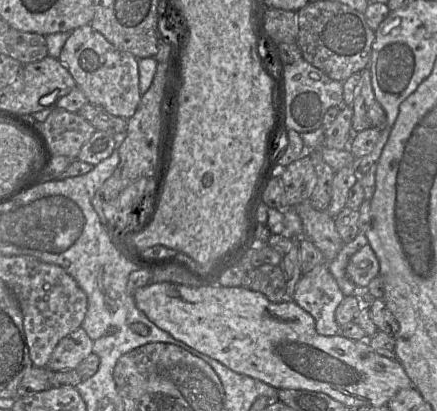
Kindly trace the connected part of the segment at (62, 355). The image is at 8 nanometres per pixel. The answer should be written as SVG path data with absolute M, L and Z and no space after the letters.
M79 327L57 343L46 369L50 372L75 369L92 353L92 347L93 341L84 329Z

